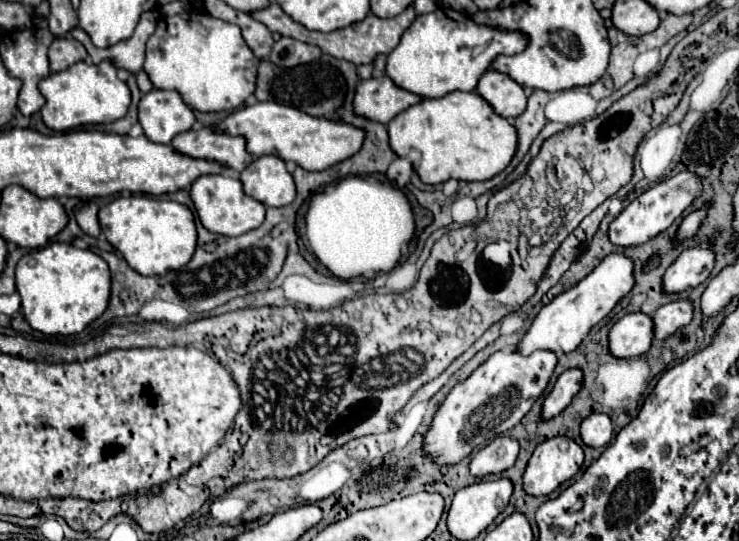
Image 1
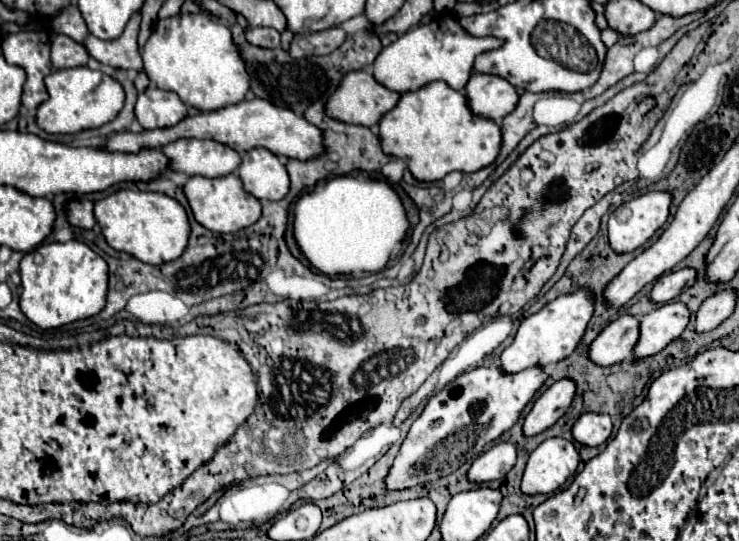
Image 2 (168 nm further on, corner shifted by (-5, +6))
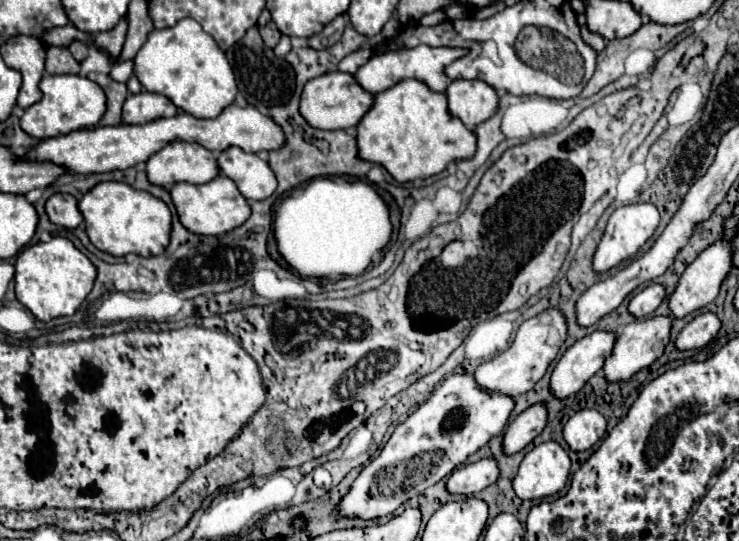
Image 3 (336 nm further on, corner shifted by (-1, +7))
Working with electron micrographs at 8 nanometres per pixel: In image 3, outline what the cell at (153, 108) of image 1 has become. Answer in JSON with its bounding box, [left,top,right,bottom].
[122,92,178,124]

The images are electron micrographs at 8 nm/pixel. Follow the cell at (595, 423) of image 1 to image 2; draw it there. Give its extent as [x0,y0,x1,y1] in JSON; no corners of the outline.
[572,413,612,447]

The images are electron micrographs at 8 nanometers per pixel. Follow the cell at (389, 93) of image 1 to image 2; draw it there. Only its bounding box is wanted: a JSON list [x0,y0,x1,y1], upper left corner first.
[324,71,400,129]

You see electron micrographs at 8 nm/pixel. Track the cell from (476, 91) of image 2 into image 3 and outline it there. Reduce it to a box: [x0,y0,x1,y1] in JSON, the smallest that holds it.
[448,80,498,128]

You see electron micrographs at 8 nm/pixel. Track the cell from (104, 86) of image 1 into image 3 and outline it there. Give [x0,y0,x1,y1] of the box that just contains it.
[20,74,106,140]

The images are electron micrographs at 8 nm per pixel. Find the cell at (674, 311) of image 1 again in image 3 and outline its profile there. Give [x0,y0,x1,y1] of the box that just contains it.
[602,316,672,382]

